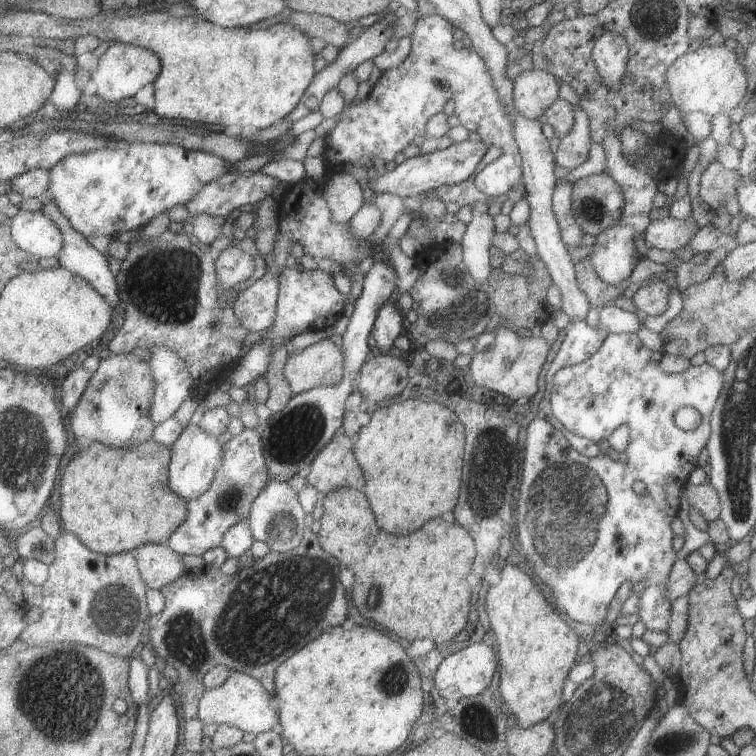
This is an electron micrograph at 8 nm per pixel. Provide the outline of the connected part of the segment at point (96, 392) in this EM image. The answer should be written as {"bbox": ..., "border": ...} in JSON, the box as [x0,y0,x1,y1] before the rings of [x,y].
{"bbox":[64,353,157,450],"border":[[[131,353],[115,354],[100,361],[77,408],[65,410],[64,416],[70,420],[71,431],[80,450],[93,443],[130,449],[153,440],[155,436],[157,424],[151,416],[155,395],[156,382],[150,364]]]}

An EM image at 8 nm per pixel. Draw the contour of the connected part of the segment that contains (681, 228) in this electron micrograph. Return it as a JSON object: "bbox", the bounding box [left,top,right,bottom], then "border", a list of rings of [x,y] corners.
{"bbox":[644,215,698,253],"border":[[[691,215],[685,220],[668,216],[662,220],[651,220],[644,230],[646,247],[666,250],[668,253],[686,246],[698,229]]]}

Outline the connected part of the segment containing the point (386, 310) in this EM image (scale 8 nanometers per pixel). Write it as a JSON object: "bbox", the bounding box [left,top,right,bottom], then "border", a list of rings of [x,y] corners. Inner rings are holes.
{"bbox":[372,299,405,349],"border":[[[395,299],[387,303],[380,310],[375,328],[372,330],[377,346],[383,349],[391,348],[397,336],[405,332],[405,321],[405,314],[399,309]]]}

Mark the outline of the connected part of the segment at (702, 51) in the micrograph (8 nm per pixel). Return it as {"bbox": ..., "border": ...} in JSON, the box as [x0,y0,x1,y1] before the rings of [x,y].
{"bbox":[665,44,747,116],"border":[[[702,44],[695,51],[678,56],[667,67],[665,85],[672,98],[671,104],[681,115],[697,111],[709,116],[717,113],[727,115],[731,108],[747,103],[745,70],[743,61],[730,48]]]}

